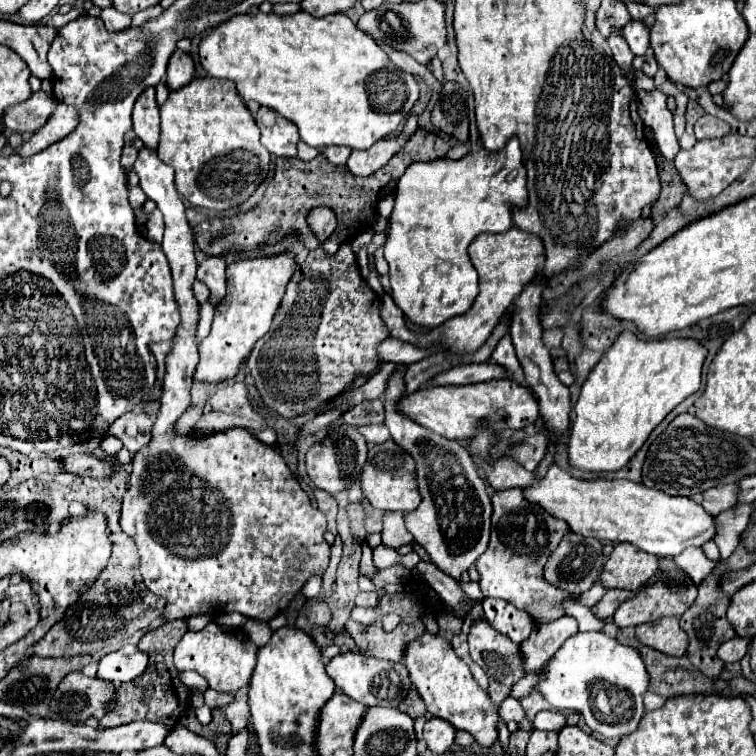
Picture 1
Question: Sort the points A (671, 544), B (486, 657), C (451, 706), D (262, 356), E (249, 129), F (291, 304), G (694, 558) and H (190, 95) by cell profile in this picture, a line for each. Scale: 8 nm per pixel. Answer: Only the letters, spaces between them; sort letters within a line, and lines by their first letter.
A
B
C
D F
E H
G

